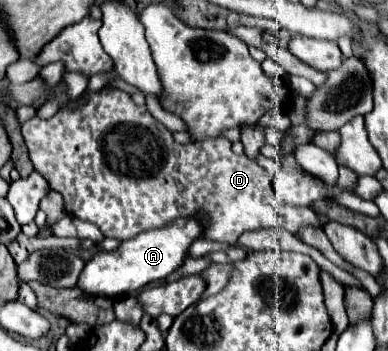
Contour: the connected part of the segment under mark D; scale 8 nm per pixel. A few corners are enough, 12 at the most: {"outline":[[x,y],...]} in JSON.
{"outline":[[117,89],[21,131],[71,217],[125,241],[323,229],[227,139],[181,145]]}

